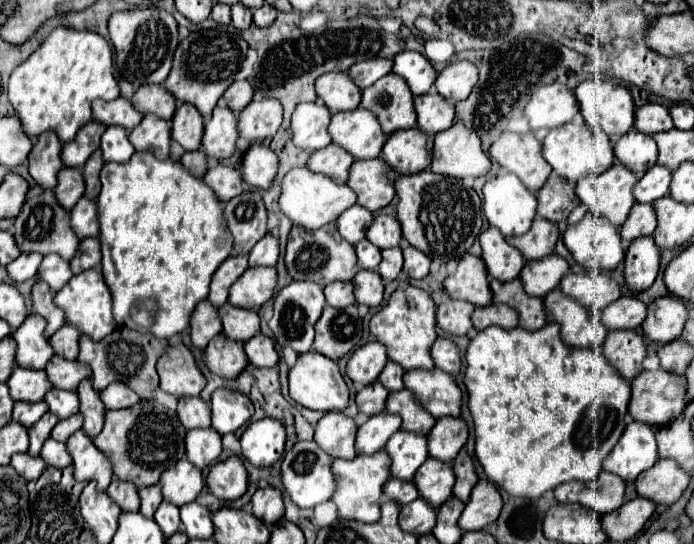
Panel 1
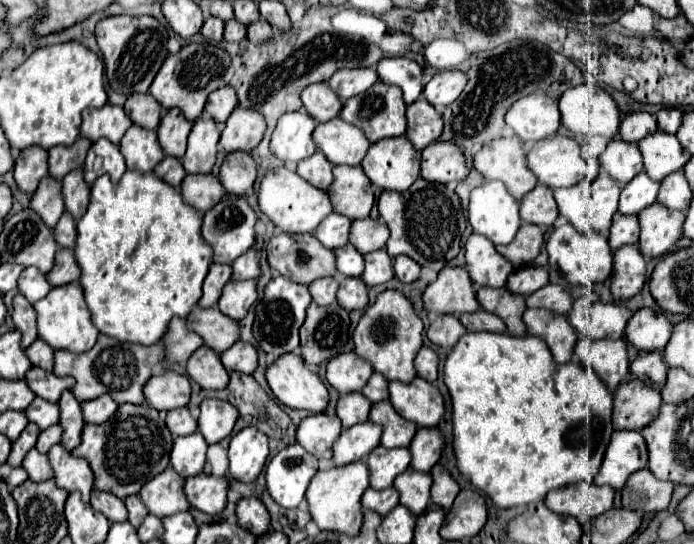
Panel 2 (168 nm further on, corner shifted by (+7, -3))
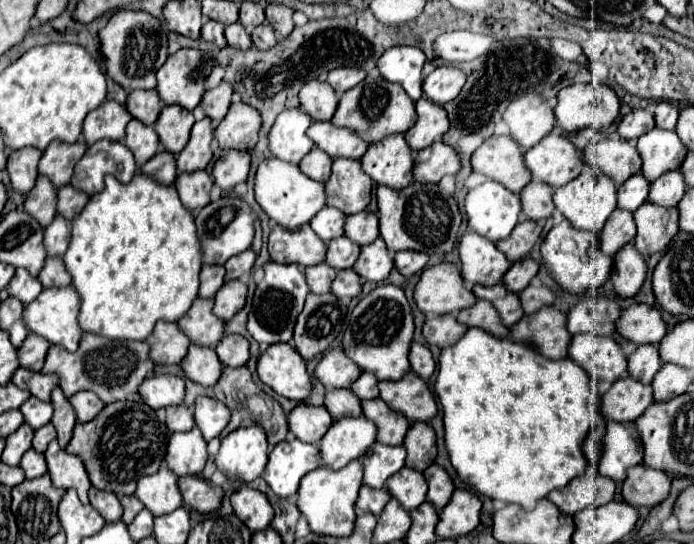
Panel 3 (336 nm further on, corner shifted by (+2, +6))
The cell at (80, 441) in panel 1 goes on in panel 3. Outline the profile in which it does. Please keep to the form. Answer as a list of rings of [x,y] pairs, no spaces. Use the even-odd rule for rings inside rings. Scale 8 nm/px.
[[[52,441],[44,453],[48,463],[48,473],[52,477],[52,483],[62,489],[74,487],[78,491],[78,497],[82,503],[88,503],[88,489],[90,479],[86,473],[86,467],[78,455],[64,453],[64,449],[58,445],[58,441]]]

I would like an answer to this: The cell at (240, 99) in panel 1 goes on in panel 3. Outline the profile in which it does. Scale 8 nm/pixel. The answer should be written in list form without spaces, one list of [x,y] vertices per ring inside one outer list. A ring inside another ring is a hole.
[[[222,81],[218,87],[214,89],[208,89],[202,97],[202,109],[206,111],[206,115],[212,119],[212,125],[216,127],[228,113],[228,107],[230,107],[230,97],[232,97],[234,89],[230,83]]]

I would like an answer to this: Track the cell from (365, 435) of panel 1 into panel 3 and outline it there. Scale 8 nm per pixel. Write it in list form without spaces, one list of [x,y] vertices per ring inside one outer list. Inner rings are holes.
[[[364,415],[334,421],[328,433],[322,437],[320,445],[324,465],[330,465],[332,469],[342,469],[350,461],[364,457],[364,453],[376,441],[376,431],[376,425]]]

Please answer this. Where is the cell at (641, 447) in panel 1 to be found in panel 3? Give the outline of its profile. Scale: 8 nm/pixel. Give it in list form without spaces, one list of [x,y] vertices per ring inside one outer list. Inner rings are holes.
[[[608,421],[606,437],[604,437],[604,453],[598,465],[600,475],[622,483],[626,479],[626,471],[638,463],[642,463],[644,451],[640,445],[640,433],[634,423],[616,423]]]

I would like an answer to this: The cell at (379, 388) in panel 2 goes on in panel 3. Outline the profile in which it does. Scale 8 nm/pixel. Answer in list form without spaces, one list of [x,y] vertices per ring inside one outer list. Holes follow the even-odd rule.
[[[362,373],[358,377],[358,381],[354,381],[350,387],[360,399],[376,399],[378,397],[378,377],[374,373]]]

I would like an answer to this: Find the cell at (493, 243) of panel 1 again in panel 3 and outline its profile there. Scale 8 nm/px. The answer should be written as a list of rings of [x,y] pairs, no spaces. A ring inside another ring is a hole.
[[[466,231],[458,245],[462,277],[468,287],[480,285],[496,285],[502,281],[506,271],[510,269],[508,257],[486,237]]]

